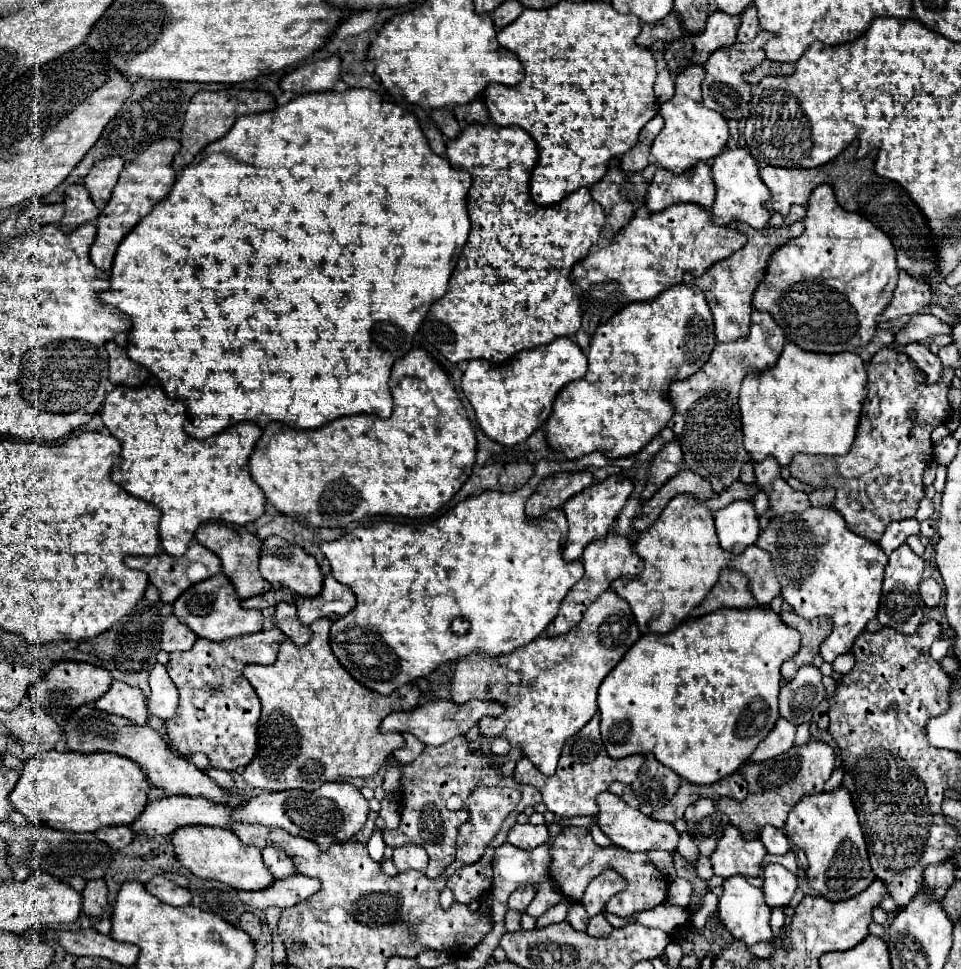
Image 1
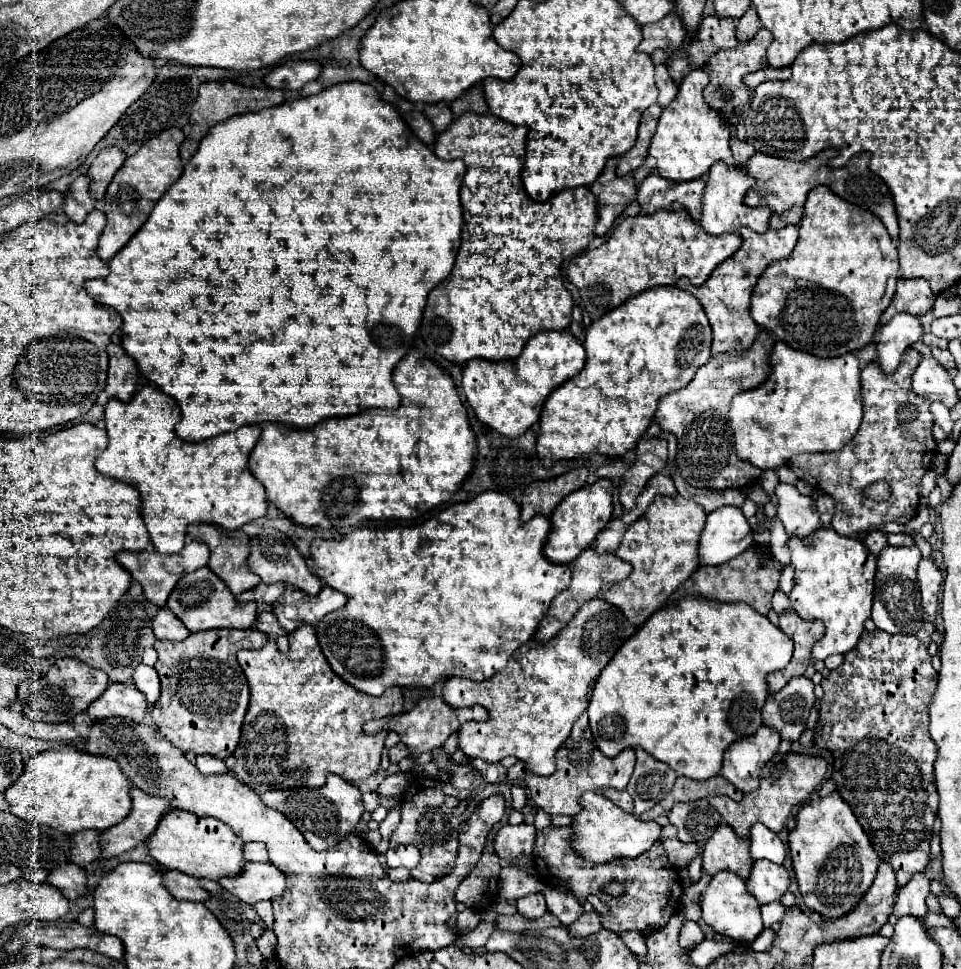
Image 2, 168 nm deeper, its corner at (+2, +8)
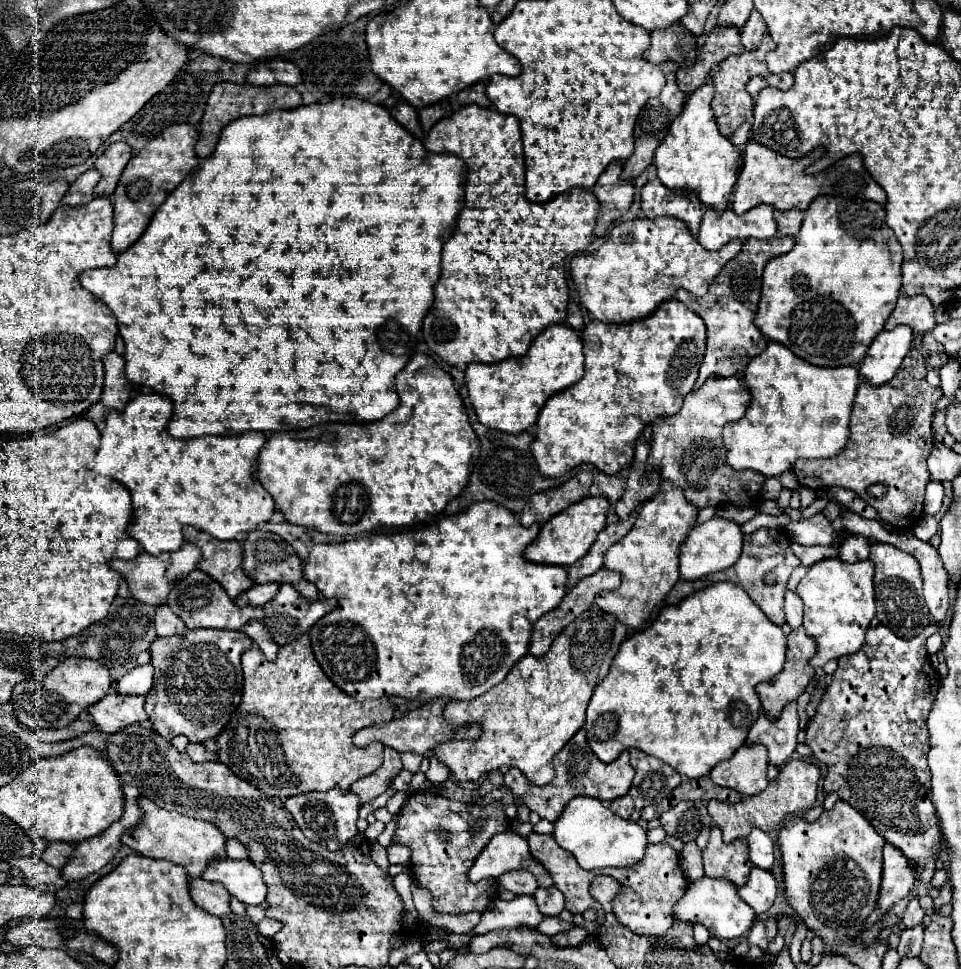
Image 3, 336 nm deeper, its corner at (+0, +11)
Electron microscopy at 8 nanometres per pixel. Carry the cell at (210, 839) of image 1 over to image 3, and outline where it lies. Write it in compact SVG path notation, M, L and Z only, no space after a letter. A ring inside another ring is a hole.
M140 798L140 806L144 810L144 820L136 826L136 830L122 836L122 842L126 846L130 846L132 850L136 850L148 858L160 858L160 860L178 864L188 872L190 878L200 878L204 874L204 870L208 868L210 860L226 858L226 852L224 852L226 838L210 822L194 820L194 818L182 816L180 812L164 810L148 798Z

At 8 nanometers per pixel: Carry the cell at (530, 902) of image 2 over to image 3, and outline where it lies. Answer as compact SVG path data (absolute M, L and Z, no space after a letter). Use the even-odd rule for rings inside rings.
M516 896L510 902L494 900L492 906L488 906L488 910L482 914L480 924L472 930L472 936L480 936L498 928L536 928L542 918L544 914L540 914L532 896Z

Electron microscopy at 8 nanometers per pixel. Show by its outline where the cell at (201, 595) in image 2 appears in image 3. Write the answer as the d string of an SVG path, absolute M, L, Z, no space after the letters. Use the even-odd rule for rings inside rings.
M192 570L186 578L178 580L168 596L168 606L176 612L188 628L224 628L224 630L242 630L248 618L242 614L232 598L228 598L226 590L202 570Z

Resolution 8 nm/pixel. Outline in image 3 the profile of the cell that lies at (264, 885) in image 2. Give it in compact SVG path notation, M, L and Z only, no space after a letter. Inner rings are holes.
M214 860L202 874L204 880L222 882L226 890L244 904L262 904L266 900L266 884L260 868L250 860Z

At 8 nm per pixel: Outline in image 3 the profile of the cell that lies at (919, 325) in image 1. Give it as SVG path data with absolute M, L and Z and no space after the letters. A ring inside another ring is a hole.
M904 324L896 326L890 332L888 330L880 332L872 340L864 362L860 364L860 376L872 382L874 386L890 382L898 366L902 364L904 356L908 354L912 338L914 338L912 328Z

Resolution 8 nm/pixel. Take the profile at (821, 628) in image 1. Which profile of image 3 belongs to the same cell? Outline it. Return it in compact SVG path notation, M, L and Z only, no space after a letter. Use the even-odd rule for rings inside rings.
M800 626L796 630L792 630L788 634L788 652L786 652L786 664L784 664L784 670L774 676L770 682L762 682L756 686L756 692L760 696L760 702L762 702L762 710L770 716L770 718L778 718L780 716L780 710L790 702L790 700L796 700L804 688L808 686L810 678L814 676L814 668L810 666L810 658L816 654L816 640L812 636L806 634L806 630Z

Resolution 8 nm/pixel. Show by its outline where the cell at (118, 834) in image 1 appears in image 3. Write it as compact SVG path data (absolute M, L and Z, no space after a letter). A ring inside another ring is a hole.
M50 842L48 848L40 854L36 854L36 858L44 860L46 864L50 866L56 866L56 868L64 868L64 862L72 856L72 850L76 846L74 844L68 844L68 842Z

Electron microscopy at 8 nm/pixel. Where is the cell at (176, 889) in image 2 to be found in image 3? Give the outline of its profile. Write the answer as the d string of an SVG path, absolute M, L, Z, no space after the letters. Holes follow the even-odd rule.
M202 878L190 880L190 894L194 902L204 908L210 914L216 914L218 918L226 916L230 912L230 894L220 882L208 882Z

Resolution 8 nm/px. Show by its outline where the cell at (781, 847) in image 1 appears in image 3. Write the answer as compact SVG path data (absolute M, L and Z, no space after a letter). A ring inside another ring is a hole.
M752 828L752 832L746 838L748 850L750 850L750 860L754 866L760 866L764 870L770 870L774 866L774 840L768 832L760 828Z

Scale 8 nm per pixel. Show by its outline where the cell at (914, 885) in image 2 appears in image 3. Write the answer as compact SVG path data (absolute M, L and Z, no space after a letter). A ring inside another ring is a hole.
M916 896L916 898L912 898L912 900L908 902L908 906L906 906L906 910L904 910L904 916L902 916L902 922L904 922L908 928L912 928L912 926L918 926L918 924L924 920L924 916L926 916L926 912L922 910L920 898Z

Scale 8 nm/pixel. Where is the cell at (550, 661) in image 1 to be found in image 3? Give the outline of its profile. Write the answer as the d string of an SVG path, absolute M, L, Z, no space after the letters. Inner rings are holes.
M590 608L570 622L550 650L536 658L526 654L488 694L472 702L448 700L444 718L454 724L482 722L478 740L448 740L434 748L456 780L478 780L482 774L500 768L502 764L524 770L530 782L544 786L554 778L554 754L584 726L584 712L594 692L598 670L612 646L614 626L618 618L604 614L600 608Z

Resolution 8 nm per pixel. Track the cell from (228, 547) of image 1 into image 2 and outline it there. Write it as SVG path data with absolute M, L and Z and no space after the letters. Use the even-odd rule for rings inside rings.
M198 523L198 525L190 525L188 527L188 537L192 537L194 541L202 541L210 547L210 559L208 559L208 567L212 573L216 573L226 587L234 593L240 595L248 589L254 589L260 581L254 573L250 573L250 569L246 569L246 557L250 551L250 539L242 533L242 531L226 531L222 527L214 527L214 525L206 525L206 523Z

